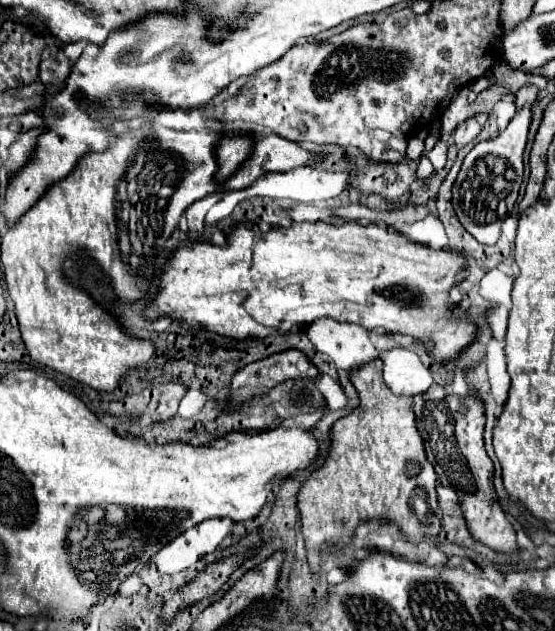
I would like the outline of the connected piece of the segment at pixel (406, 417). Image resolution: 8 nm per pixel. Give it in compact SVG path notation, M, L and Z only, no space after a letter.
M380 357L372 363L364 363L354 373L350 373L350 381L358 391L360 405L352 409L350 415L338 419L330 429L332 447L324 459L324 465L316 469L304 483L298 493L298 511L306 541L308 563L312 571L320 569L320 545L348 545L352 539L352 531L356 529L360 519L378 519L386 517L396 523L402 533L418 543L424 537L436 537L440 531L440 519L434 515L434 507L438 507L438 495L434 489L436 473L432 463L426 459L422 437L416 429L416 419L412 411L412 397L394 395L384 379L382 379L382 361Z

